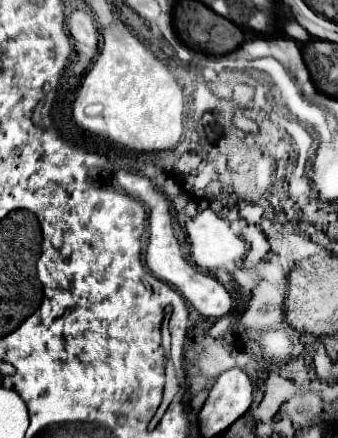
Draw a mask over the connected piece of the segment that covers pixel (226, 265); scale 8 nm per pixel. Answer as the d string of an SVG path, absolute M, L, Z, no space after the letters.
M206 208L206 210L198 212L194 218L186 220L186 234L188 234L188 242L190 242L192 260L202 270L208 270L208 272L214 272L216 268L232 270L242 260L242 256L246 254L246 242L240 236L236 236L230 230L230 224L226 220L222 220L210 208Z

